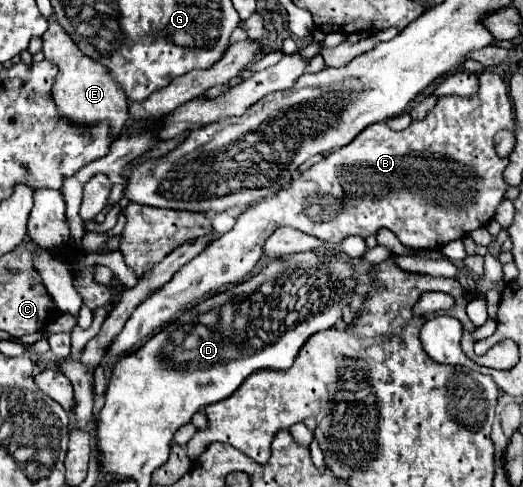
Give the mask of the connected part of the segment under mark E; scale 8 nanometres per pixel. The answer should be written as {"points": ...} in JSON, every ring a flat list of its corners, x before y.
{"points":[[50,17,48,23,48,31,42,35,42,51,48,61,54,61,58,65,58,75,52,85,52,97,58,111,80,125,94,125,102,119,110,119,112,131,124,129,128,121,128,99,124,97,120,85,116,85,112,77,108,77,108,69,104,69,104,65,92,61,90,57,80,53,80,49,76,49,76,43,68,37,68,33,54,17]]}

